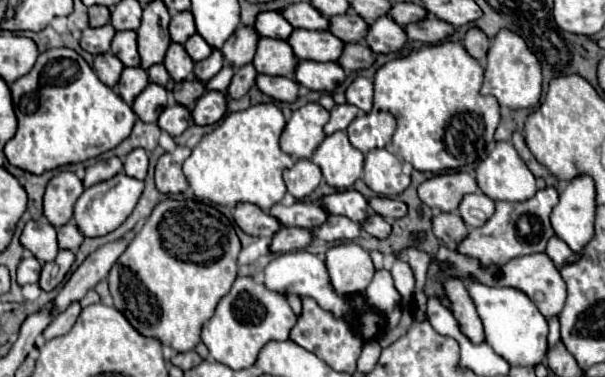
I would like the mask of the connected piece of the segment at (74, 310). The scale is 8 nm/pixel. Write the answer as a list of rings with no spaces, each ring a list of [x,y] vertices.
[[[78,301],[72,303],[64,313],[56,315],[56,317],[50,321],[50,325],[44,329],[44,337],[46,337],[46,339],[54,339],[54,337],[60,337],[60,335],[66,335],[66,333],[72,329],[72,325],[76,323],[80,311],[82,311],[80,303],[78,303]]]

